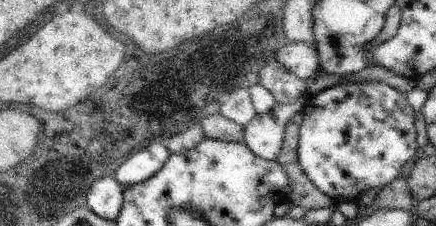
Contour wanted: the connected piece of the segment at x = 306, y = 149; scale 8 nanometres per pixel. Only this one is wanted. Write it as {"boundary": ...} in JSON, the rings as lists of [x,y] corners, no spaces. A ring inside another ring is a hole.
{"boundary":[[[346,82],[336,84],[326,90],[312,92],[308,102],[302,108],[302,122],[300,122],[300,136],[298,136],[298,164],[306,178],[322,190],[332,202],[352,202],[358,206],[360,194],[368,190],[382,190],[392,180],[400,178],[402,166],[414,158],[418,148],[416,144],[416,124],[414,124],[414,110],[408,104],[406,94],[380,84],[380,82]]]}

